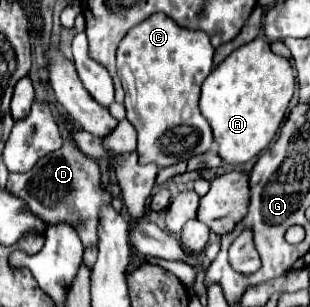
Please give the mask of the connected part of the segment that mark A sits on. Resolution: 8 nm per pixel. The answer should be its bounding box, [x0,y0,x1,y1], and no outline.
[199,37,293,165]

